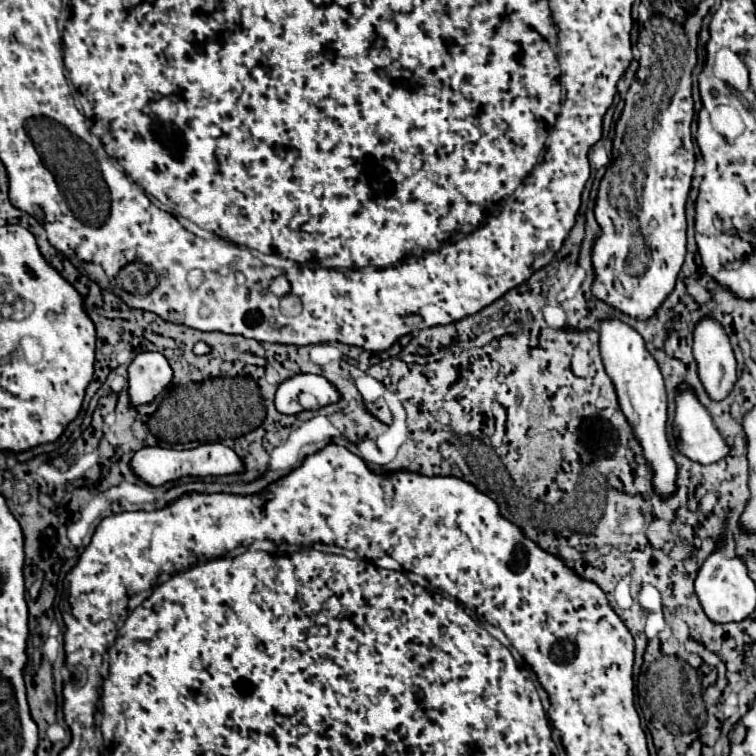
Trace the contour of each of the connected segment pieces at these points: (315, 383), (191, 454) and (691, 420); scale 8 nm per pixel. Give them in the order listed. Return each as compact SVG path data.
M297 373L279 385L275 407L285 415L297 415L299 411L321 409L325 405L337 403L339 399L341 393L323 375Z
M205 443L205 445L199 445L195 449L189 449L189 451L169 449L167 459L165 459L165 455L163 455L163 459L155 459L155 461L131 459L131 471L137 475L139 481L143 481L151 487L159 487L159 485L165 485L169 481L177 481L181 477L209 477L209 475L217 477L217 475L245 473L245 465L243 465L243 459L233 449L225 449L223 443Z
M681 385L681 393L677 395L677 411L675 411L675 423L673 423L675 435L679 439L677 449L687 455L691 461L697 461L701 465L711 465L717 463L719 459L727 457L729 453L729 445L727 441L721 437L721 433L717 431L717 427L713 425L711 415L707 413L705 407L701 407L701 403L697 401L693 391L687 391L685 385Z

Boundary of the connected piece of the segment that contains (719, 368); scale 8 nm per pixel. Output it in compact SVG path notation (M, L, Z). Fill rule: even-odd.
M703 319L693 333L693 357L697 361L699 379L709 399L725 399L737 381L735 355L729 337L715 319Z

